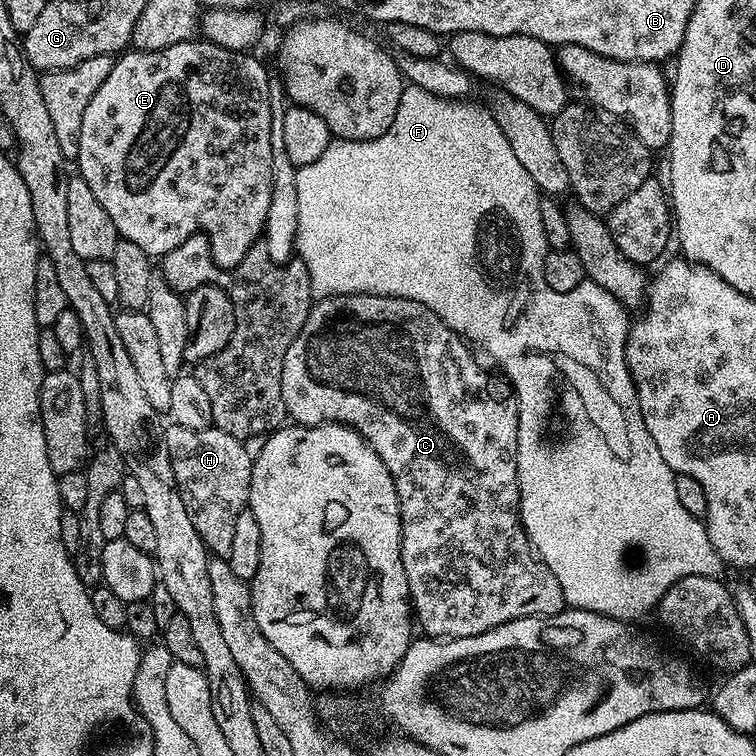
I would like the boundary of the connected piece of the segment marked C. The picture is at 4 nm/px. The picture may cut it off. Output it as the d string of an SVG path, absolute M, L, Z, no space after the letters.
M355 292L349 296L339 294L328 294L323 298L317 299L313 303L312 308L308 312L306 322L302 326L302 330L294 338L294 342L290 346L290 350L286 350L286 358L282 362L282 402L284 403L285 413L289 417L292 416L297 425L311 426L313 424L344 424L348 428L353 428L357 434L373 450L378 454L378 458L382 458L382 462L386 466L386 470L390 474L390 478L394 482L394 490L398 494L398 502L400 503L400 549L402 550L402 566L406 570L406 582L408 583L408 594L410 597L411 607L414 609L414 620L425 637L428 638L443 638L445 640L457 640L458 638L470 638L482 634L486 630L494 630L494 626L502 626L511 620L518 618L526 618L527 616L553 616L559 612L565 611L564 595L562 594L562 586L558 586L558 578L554 578L552 571L544 565L543 560L536 555L532 543L528 540L528 535L524 533L524 526L520 523L520 481L516 474L516 443L518 442L518 418L516 417L516 402L510 395L510 388L503 379L491 380L486 373L480 369L480 364L475 360L473 349L457 334L455 327L449 321L444 320L438 314L431 312L425 304L419 304L413 300L406 298L398 298L397 296L371 296L365 292Z

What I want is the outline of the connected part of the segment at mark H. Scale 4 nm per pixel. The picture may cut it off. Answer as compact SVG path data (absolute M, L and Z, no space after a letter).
M169 423L163 429L162 435L166 450L170 454L170 462L174 466L176 489L180 492L182 506L186 506L186 514L190 514L190 522L194 522L194 530L198 530L198 538L202 538L205 548L213 557L227 558L234 539L234 522L238 514L248 508L254 457L246 454L244 441L235 440L233 436L215 426L206 430L186 430L186 426Z

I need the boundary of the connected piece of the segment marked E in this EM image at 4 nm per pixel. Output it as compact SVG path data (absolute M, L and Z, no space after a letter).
M193 38L186 42L178 42L178 46L166 46L153 52L128 50L113 63L110 74L94 98L90 98L90 106L86 106L86 114L82 114L82 134L78 138L78 154L74 164L78 166L78 175L94 190L94 198L102 202L102 210L110 214L114 226L121 237L134 246L142 246L149 256L159 258L165 256L174 246L182 246L186 238L201 232L208 238L208 246L212 249L214 262L220 268L237 268L246 258L246 254L261 239L266 214L270 210L270 194L272 193L272 147L270 146L270 98L268 72L247 51L232 52L228 48L219 48L203 38Z

